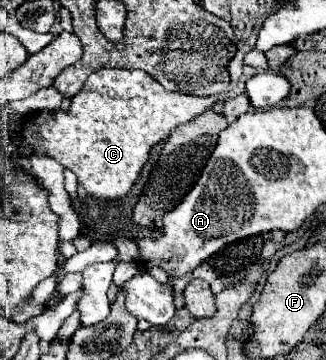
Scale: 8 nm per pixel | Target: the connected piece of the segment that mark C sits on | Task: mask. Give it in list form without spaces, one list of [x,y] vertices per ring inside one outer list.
[[[99,69],[89,75],[67,111],[29,113],[23,139],[29,149],[41,151],[71,169],[91,197],[114,201],[129,193],[149,159],[149,151],[165,141],[171,129],[205,113],[215,101],[217,97],[171,93],[139,69]]]

